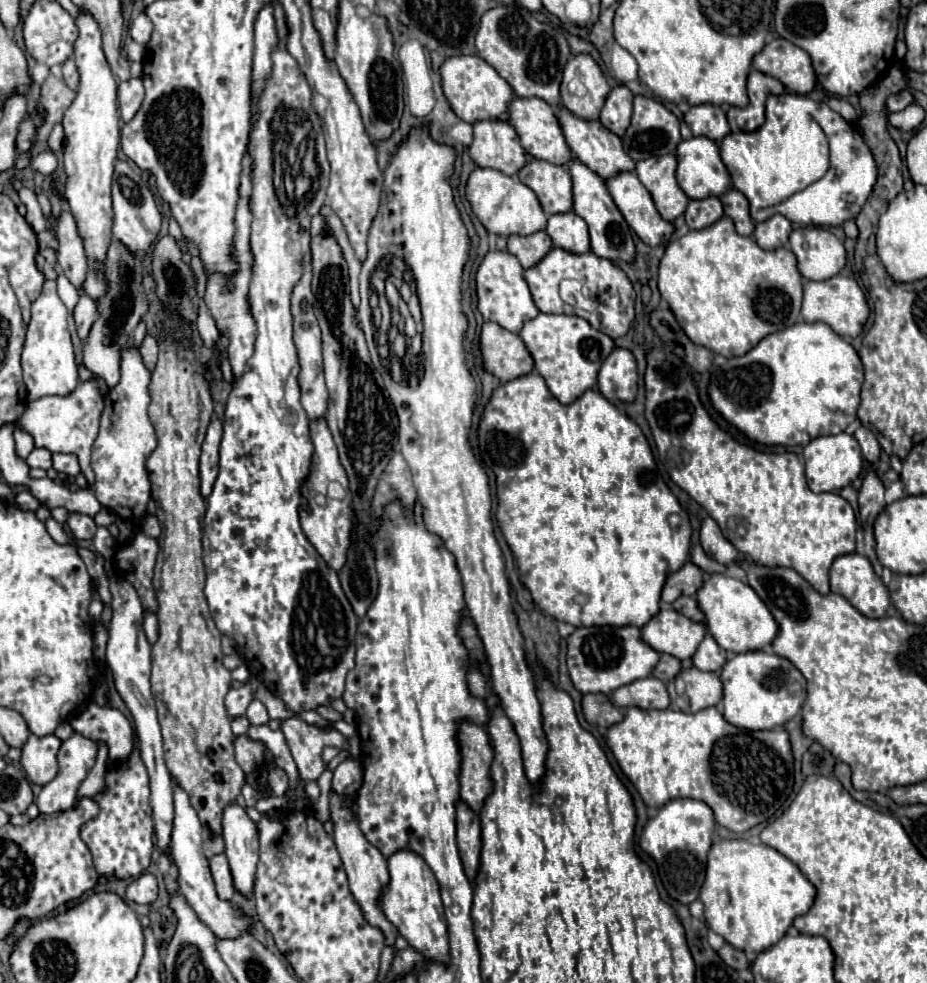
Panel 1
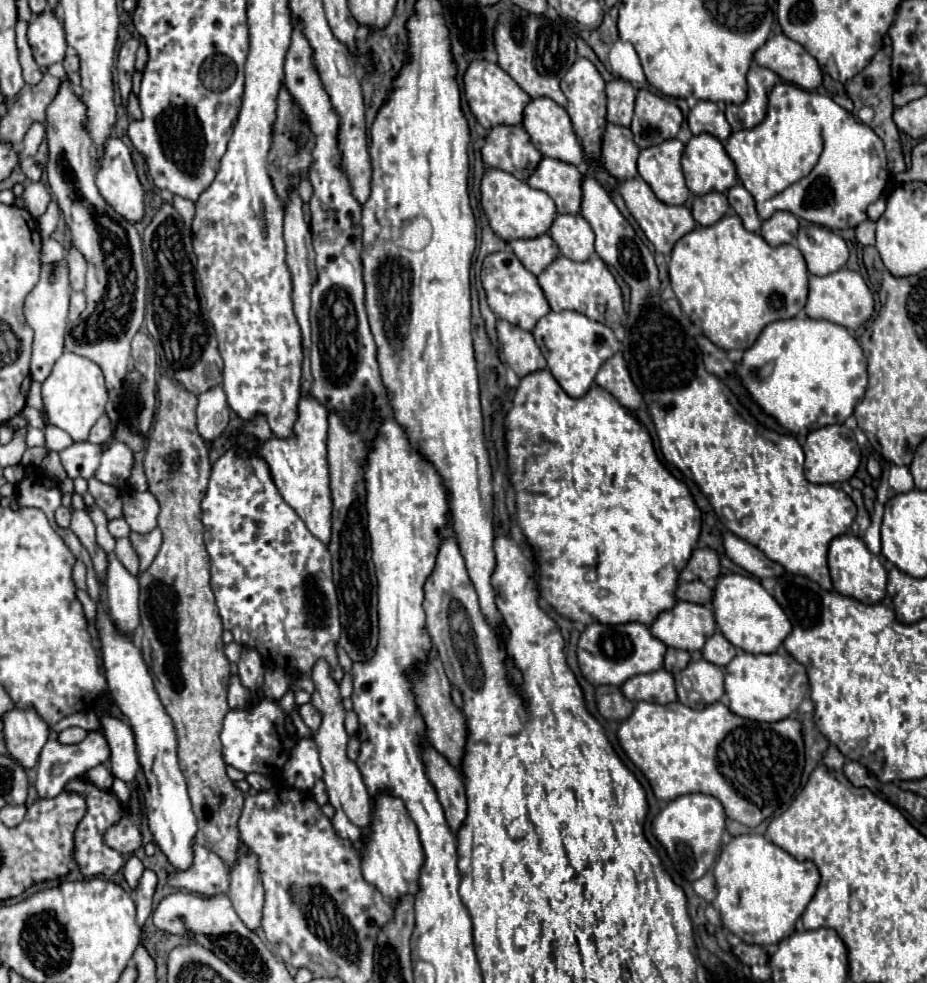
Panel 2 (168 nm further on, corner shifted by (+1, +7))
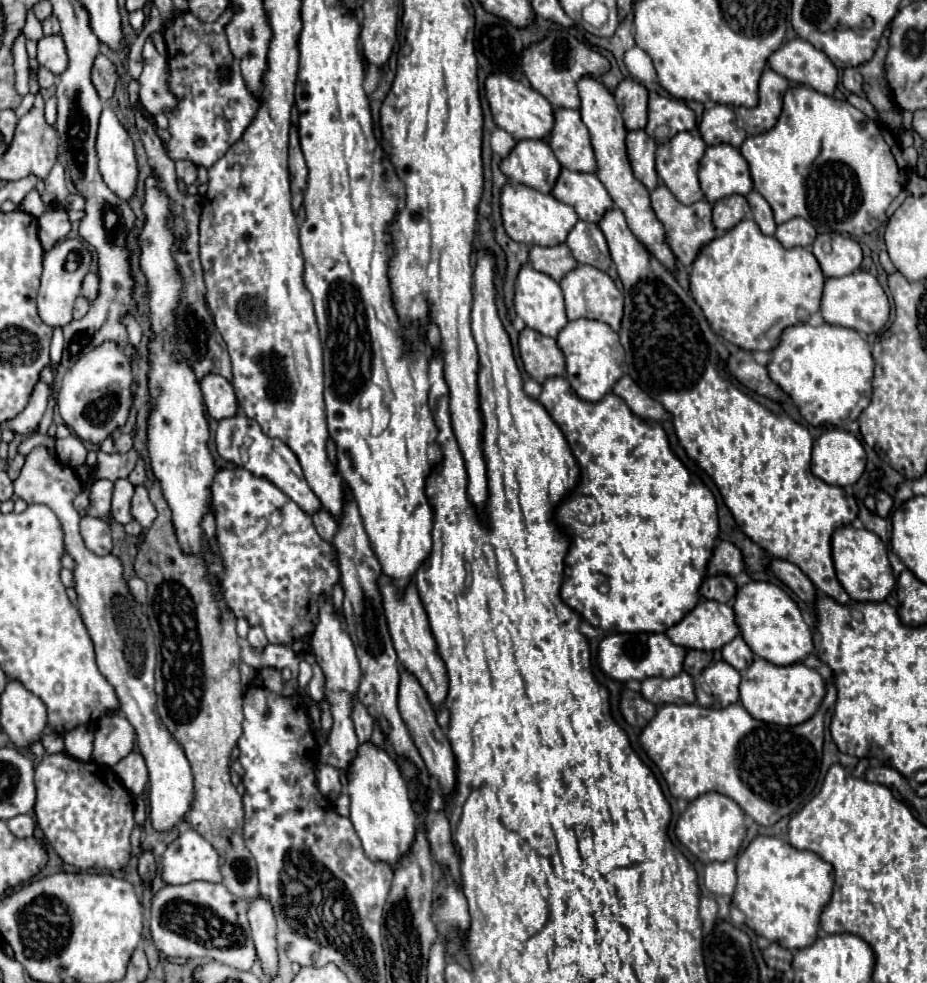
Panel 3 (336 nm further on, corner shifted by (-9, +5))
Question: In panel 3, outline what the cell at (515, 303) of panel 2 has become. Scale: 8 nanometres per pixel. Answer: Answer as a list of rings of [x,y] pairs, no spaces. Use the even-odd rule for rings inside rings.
[[[524,265],[520,269],[520,273],[518,273],[514,305],[516,305],[518,317],[522,317],[524,323],[530,329],[534,329],[534,331],[538,331],[542,335],[548,335],[548,337],[556,337],[566,327],[566,323],[568,323],[566,311],[564,311],[564,297],[562,297],[560,285],[552,277],[536,271],[532,265]]]

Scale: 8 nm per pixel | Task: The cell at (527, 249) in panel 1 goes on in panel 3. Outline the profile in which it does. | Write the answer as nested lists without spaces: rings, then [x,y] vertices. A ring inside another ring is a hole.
[[[560,243],[556,247],[540,247],[540,245],[530,247],[530,265],[540,273],[550,275],[554,281],[560,281],[578,263],[572,257],[568,245]]]

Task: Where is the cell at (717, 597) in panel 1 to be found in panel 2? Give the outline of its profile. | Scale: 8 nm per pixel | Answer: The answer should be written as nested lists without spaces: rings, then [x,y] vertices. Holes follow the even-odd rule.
[[[726,573],[716,579],[714,597],[712,597],[714,617],[718,631],[738,649],[748,653],[772,653],[792,631],[792,625],[776,603],[776,599],[760,585],[756,577]]]

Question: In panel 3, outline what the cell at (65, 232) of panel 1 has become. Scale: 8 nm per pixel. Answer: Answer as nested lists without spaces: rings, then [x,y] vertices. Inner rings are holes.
[[[90,271],[82,283],[82,295],[92,303],[98,297],[98,275]]]

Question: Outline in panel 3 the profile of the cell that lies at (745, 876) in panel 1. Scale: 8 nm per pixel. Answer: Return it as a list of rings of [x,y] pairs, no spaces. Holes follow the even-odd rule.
[[[758,835],[738,857],[736,873],[738,885],[732,901],[746,915],[748,927],[786,949],[804,949],[818,939],[820,913],[834,887],[834,871],[828,861],[812,851],[794,849],[778,837]]]

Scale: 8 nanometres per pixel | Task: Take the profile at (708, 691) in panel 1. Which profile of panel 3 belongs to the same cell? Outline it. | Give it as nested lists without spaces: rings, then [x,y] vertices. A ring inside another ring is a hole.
[[[718,661],[718,663],[708,665],[700,673],[700,681],[712,689],[712,695],[718,697],[722,707],[732,705],[740,699],[740,695],[738,695],[740,673],[732,665],[728,665],[726,661]]]

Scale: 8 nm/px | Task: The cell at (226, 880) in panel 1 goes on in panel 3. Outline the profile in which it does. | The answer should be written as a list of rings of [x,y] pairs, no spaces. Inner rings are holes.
[[[182,829],[162,855],[160,877],[168,885],[182,885],[196,879],[220,883],[218,853],[194,829]]]

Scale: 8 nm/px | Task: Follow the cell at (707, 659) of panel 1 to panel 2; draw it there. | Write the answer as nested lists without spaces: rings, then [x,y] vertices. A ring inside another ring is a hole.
[[[716,631],[702,649],[702,657],[720,667],[726,667],[734,655],[736,655],[736,647],[720,631]]]

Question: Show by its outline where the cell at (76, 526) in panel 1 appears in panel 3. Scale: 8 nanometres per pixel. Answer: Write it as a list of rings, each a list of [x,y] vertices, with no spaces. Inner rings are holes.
[[[84,515],[80,521],[80,535],[86,547],[96,555],[106,555],[112,551],[112,535],[110,535],[110,525],[106,521]]]

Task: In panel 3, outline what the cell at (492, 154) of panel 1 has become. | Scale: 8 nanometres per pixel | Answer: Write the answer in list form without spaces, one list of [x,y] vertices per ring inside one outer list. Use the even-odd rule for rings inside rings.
[[[542,139],[518,141],[500,167],[508,179],[528,185],[540,193],[552,193],[562,169],[550,145]]]

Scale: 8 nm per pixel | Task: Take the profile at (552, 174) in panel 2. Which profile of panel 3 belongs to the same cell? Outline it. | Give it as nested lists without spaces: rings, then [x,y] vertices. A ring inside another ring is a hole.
[[[562,169],[552,195],[558,201],[574,207],[578,217],[588,223],[598,223],[606,211],[614,207],[608,191],[594,173],[576,173]]]

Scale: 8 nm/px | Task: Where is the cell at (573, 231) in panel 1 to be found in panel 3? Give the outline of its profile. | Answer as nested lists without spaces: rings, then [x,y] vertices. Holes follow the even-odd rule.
[[[578,221],[574,225],[574,229],[568,233],[566,245],[570,247],[574,259],[580,265],[592,265],[600,271],[606,271],[612,263],[606,239],[604,239],[600,227],[594,223]]]

